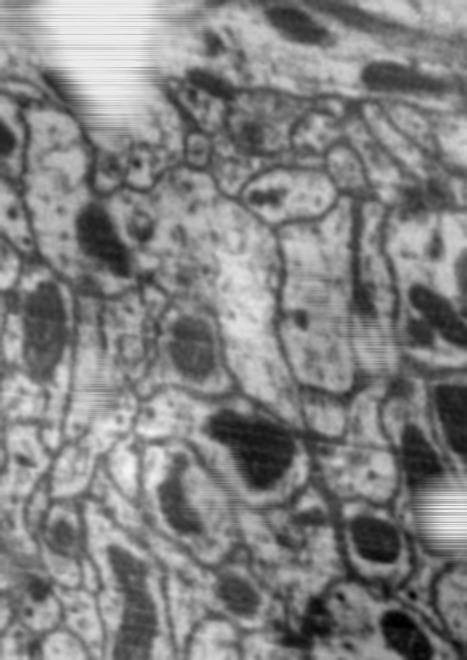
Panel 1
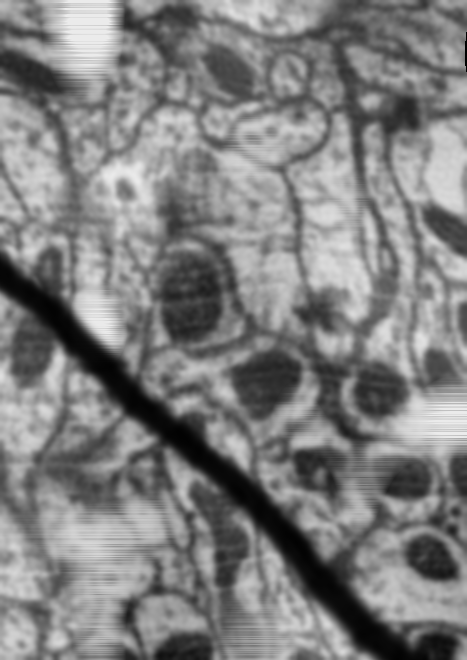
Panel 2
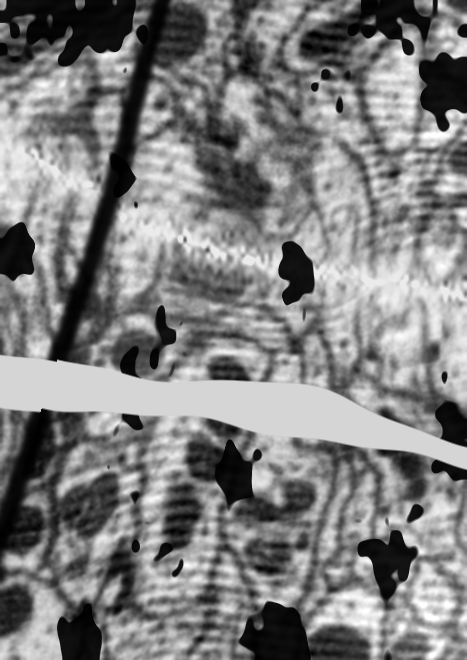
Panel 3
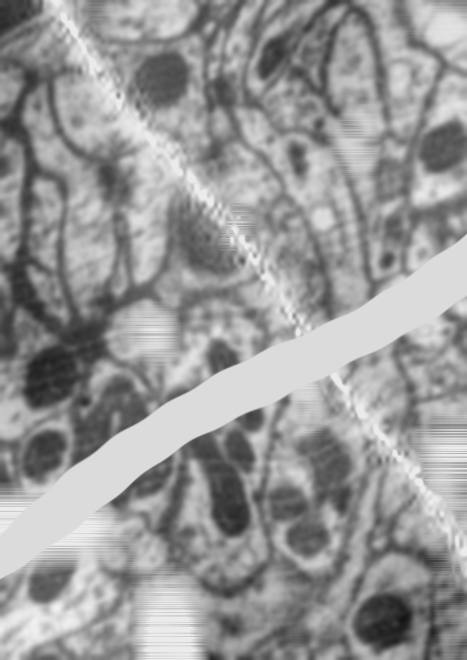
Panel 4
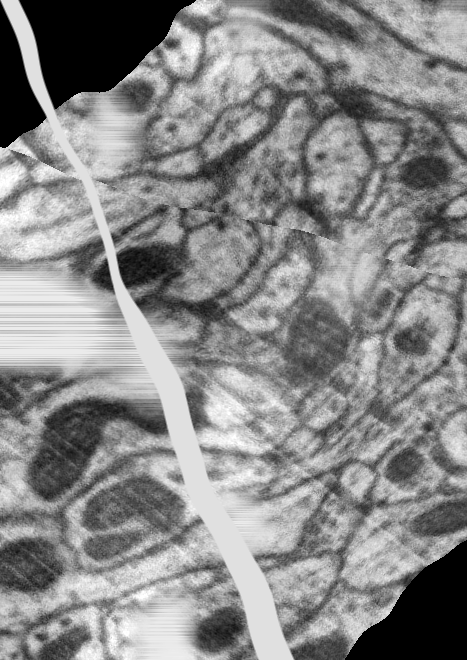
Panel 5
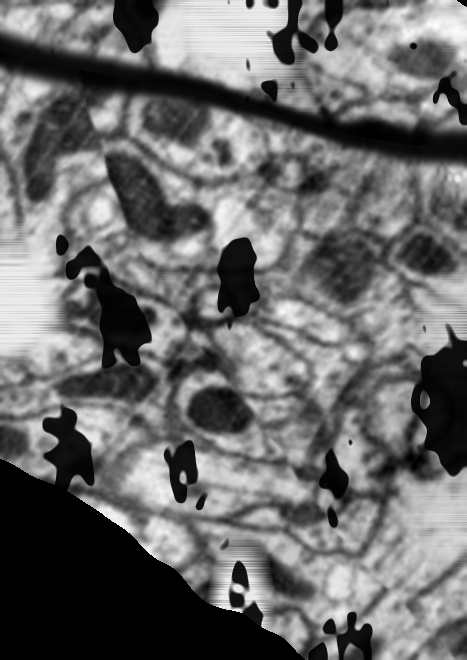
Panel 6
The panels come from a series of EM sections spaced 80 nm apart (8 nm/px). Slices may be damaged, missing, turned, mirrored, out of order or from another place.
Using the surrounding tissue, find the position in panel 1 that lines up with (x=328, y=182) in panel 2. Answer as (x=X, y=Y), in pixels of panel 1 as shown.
(x=323, y=257)

